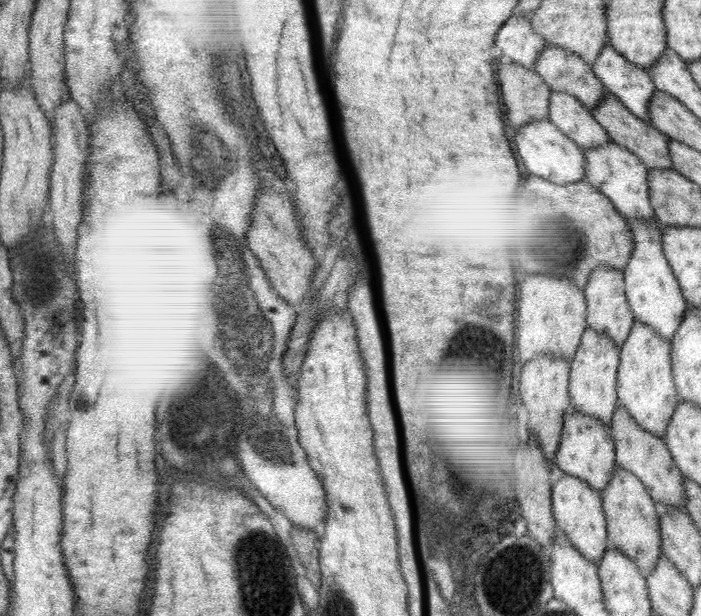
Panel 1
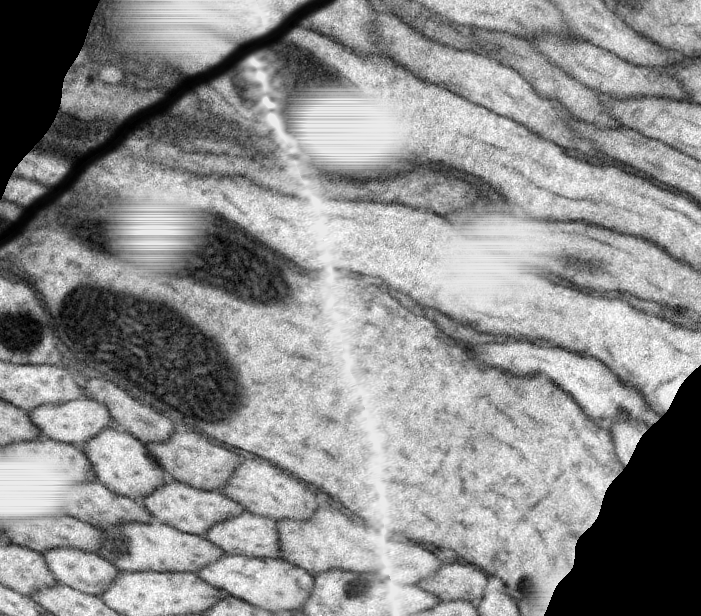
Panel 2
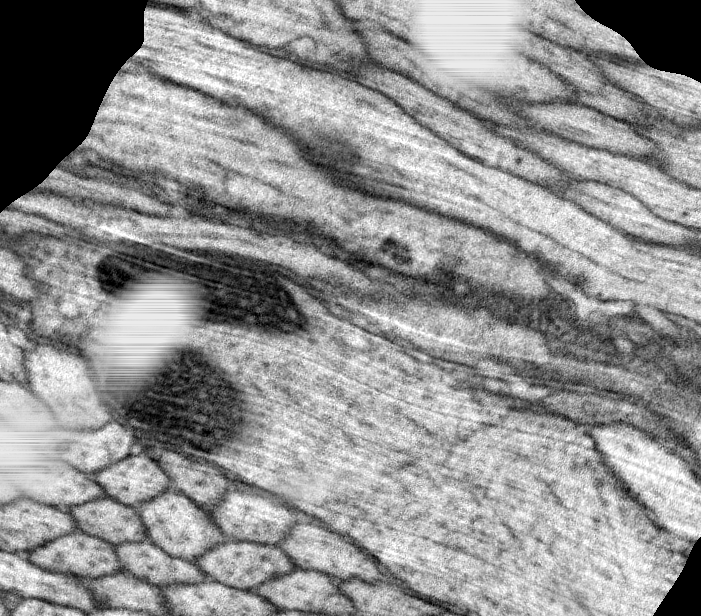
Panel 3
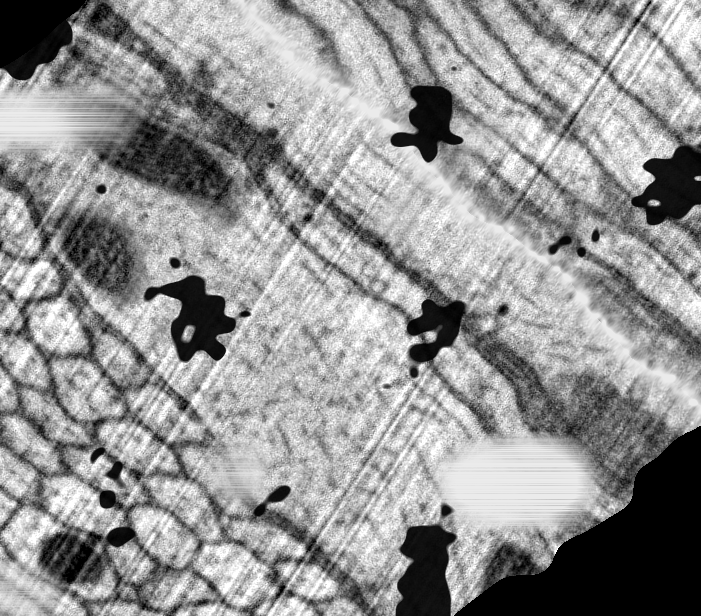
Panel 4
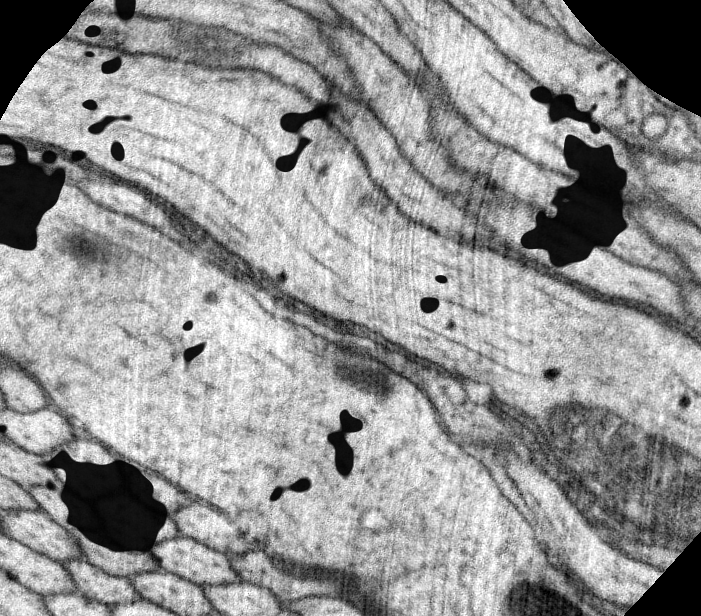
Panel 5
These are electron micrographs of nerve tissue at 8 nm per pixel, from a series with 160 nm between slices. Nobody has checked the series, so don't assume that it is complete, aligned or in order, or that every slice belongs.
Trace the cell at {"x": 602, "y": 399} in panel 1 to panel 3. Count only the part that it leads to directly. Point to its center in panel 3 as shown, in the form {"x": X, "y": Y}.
{"x": 243, "y": 565}

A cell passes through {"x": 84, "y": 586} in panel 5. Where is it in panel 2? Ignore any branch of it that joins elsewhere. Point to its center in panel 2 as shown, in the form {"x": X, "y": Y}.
{"x": 38, "y": 534}

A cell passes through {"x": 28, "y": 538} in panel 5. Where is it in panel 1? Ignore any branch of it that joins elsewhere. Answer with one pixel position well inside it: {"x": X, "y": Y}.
{"x": 683, "y": 545}

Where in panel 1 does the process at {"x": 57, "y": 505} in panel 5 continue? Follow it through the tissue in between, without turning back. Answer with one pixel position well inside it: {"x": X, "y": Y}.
{"x": 632, "y": 516}

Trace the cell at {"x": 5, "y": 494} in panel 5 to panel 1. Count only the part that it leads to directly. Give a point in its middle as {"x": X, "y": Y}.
{"x": 671, "y": 597}

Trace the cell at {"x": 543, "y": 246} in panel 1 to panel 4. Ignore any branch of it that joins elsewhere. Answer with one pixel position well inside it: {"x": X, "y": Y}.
{"x": 271, "y": 542}

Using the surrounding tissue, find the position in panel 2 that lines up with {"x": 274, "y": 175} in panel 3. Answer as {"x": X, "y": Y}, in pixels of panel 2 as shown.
{"x": 221, "y": 114}

